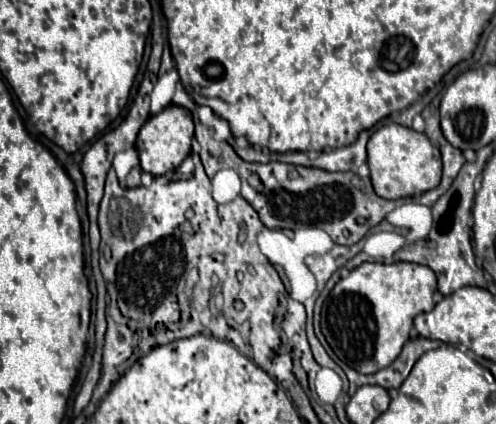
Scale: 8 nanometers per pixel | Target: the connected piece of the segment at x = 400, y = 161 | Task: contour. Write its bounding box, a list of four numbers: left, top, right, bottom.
[368,124,442,200]

